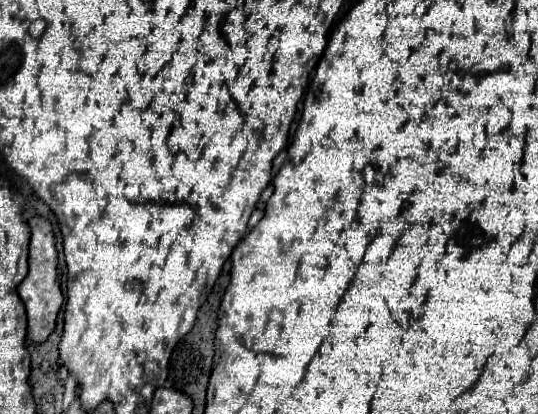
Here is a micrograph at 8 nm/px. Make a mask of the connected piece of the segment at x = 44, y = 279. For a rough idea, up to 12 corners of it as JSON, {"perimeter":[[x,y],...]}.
{"perimeter":[[29,221],[29,273],[17,295],[27,339],[43,343],[63,305],[51,223]]}

